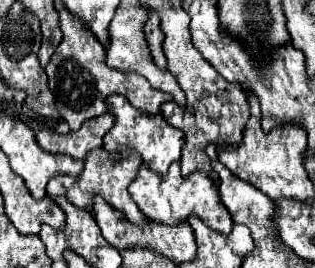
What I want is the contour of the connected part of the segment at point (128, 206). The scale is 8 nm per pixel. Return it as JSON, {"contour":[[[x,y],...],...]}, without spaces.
{"contour":[[[97,147],[97,149],[91,149],[87,153],[87,157],[83,159],[83,171],[77,175],[73,187],[65,189],[63,187],[63,175],[55,175],[47,183],[47,195],[51,199],[57,199],[59,195],[65,195],[73,205],[89,209],[89,211],[91,211],[91,205],[93,205],[93,195],[101,195],[111,207],[117,207],[119,211],[123,211],[125,219],[129,219],[131,223],[137,223],[137,225],[143,227],[145,223],[149,223],[149,219],[145,215],[141,215],[141,211],[137,209],[137,205],[133,203],[133,199],[131,199],[131,195],[127,191],[129,183],[137,175],[137,167],[139,165],[141,165],[141,155],[137,155],[137,151],[131,151],[127,157],[113,157],[103,147]]]}

